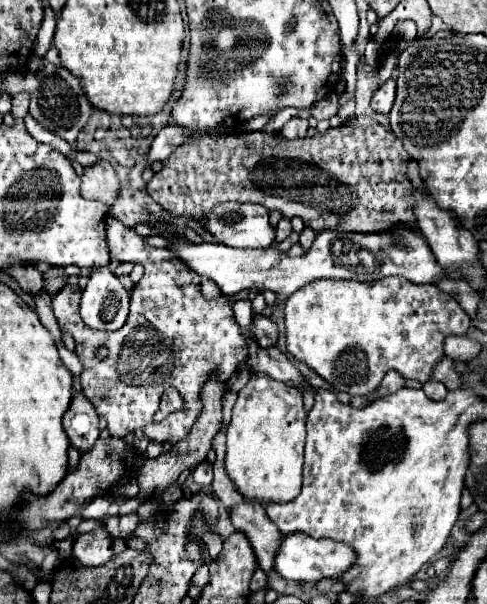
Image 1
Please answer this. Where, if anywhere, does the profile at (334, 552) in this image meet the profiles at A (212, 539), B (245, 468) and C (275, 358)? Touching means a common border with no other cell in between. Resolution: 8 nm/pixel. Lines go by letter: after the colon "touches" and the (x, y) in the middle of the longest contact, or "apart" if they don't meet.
A: apart
B: apart
C: apart

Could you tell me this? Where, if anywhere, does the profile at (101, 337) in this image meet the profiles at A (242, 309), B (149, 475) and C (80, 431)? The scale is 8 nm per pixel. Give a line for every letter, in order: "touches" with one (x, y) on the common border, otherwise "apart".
A: touches (236, 322)
B: touches (200, 405)
C: touches (91, 403)

